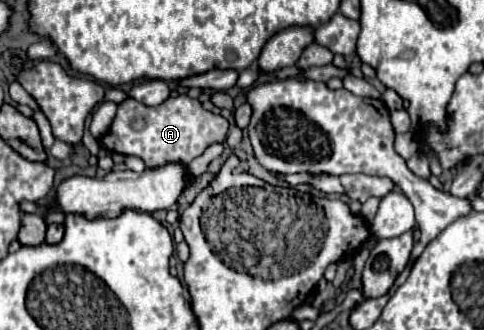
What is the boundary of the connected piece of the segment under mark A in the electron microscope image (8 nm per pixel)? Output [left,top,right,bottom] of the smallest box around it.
[101,95,229,167]

